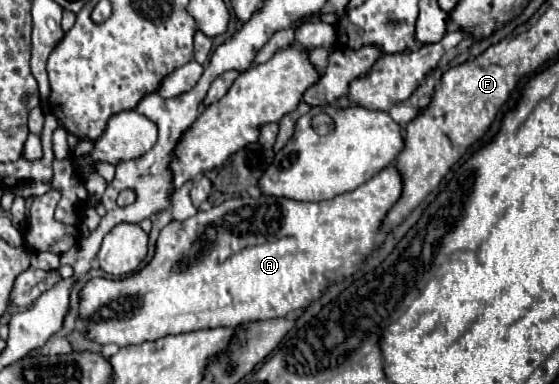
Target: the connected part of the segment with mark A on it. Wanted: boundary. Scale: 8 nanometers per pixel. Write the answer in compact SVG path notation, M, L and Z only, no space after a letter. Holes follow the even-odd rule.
M387 166L387 170L381 170L375 178L371 178L369 182L365 182L363 186L359 186L353 192L347 194L339 194L333 200L325 200L325 202L295 202L289 198L267 198L267 196L259 196L259 198L231 198L219 206L213 206L211 210L203 212L199 210L195 216L183 220L183 222L169 222L157 240L157 248L155 248L155 256L153 260L139 270L133 276L121 278L121 280L107 280L107 278L93 278L87 282L87 286L81 290L81 310L79 310L79 318L89 326L89 338L93 338L99 344L117 344L117 346L129 346L129 344L143 344L149 340L157 340L163 338L167 334L187 334L187 332L195 332L195 330L207 330L207 328L217 328L217 326L239 326L239 322L251 322L255 318L279 318L279 316L287 316L289 312L301 310L305 306L309 306L309 302L317 300L325 288L327 282L339 282L343 280L347 274L351 274L361 256L369 254L373 248L373 240L379 232L379 226L387 214L387 210L397 202L401 194L401 182L399 182L399 174L395 174L393 166ZM249 220L283 220L283 222L249 222ZM235 242L247 242L243 244L243 248L247 246L247 250L243 250L243 254L233 254L235 252Z

